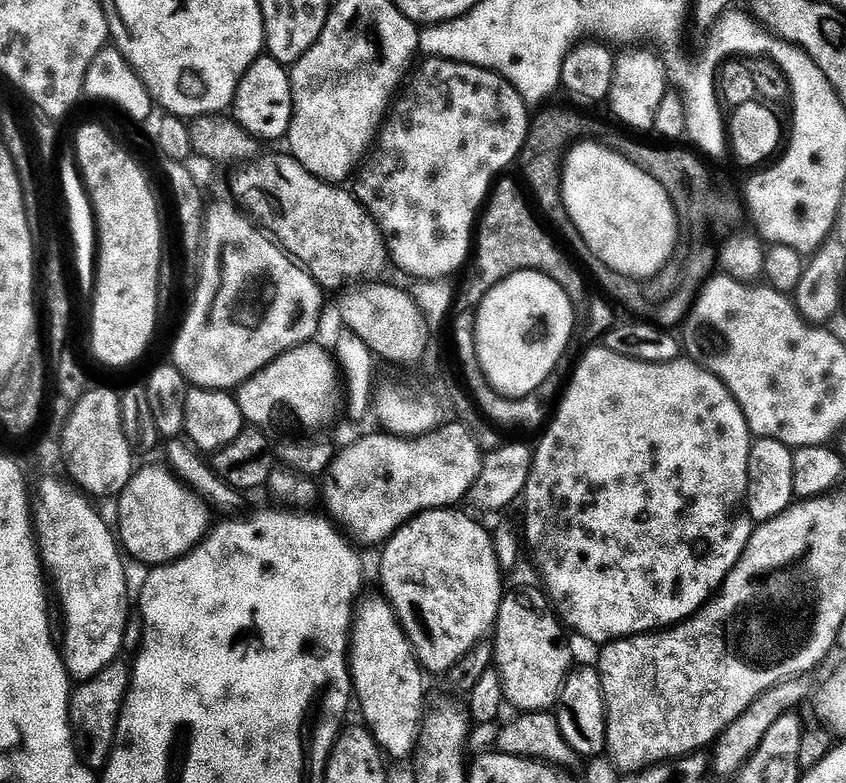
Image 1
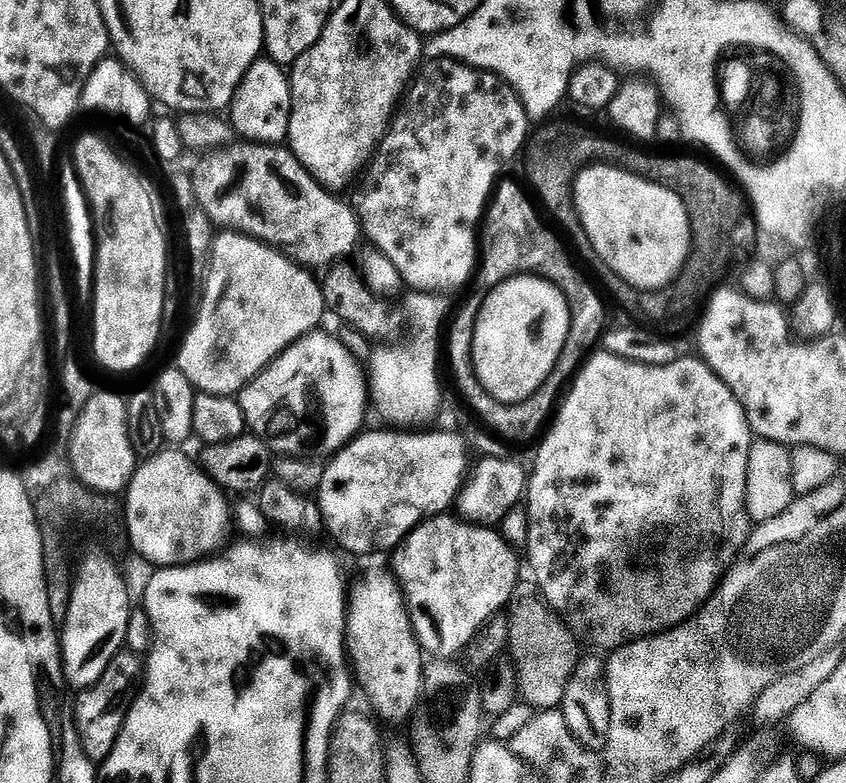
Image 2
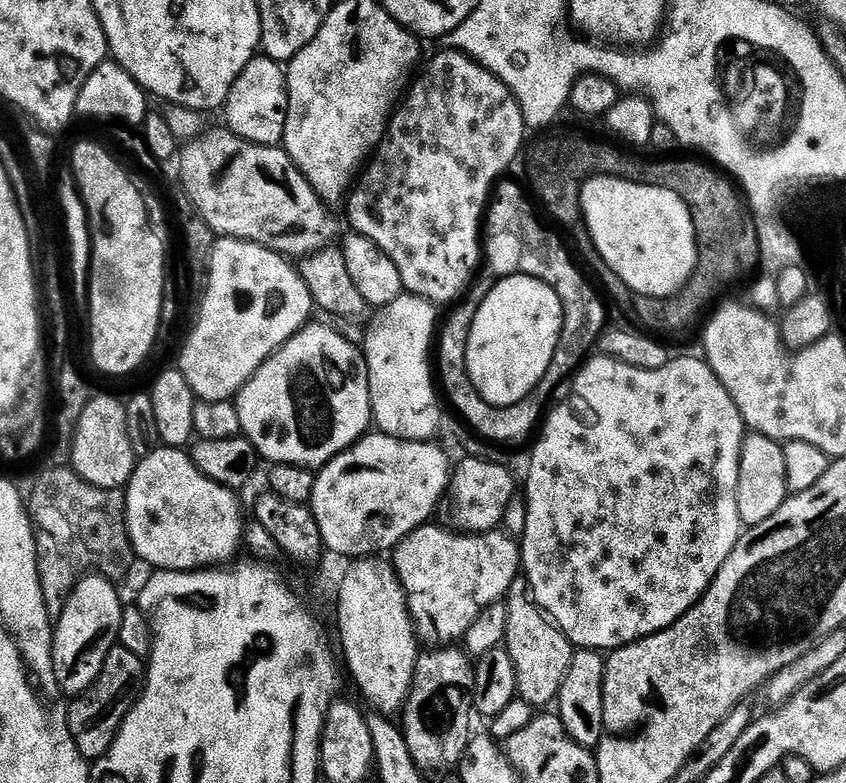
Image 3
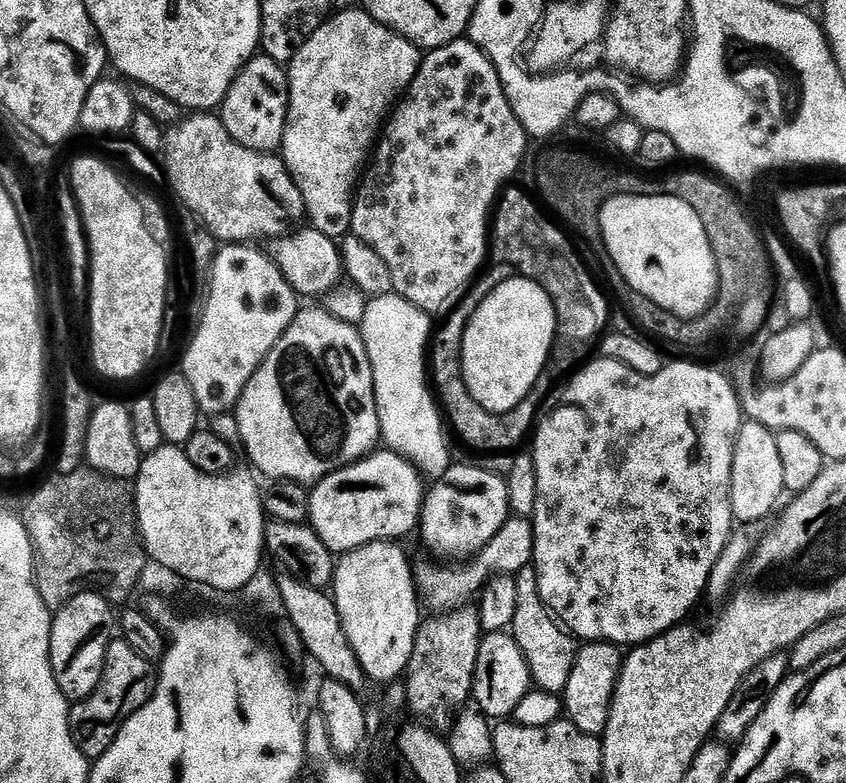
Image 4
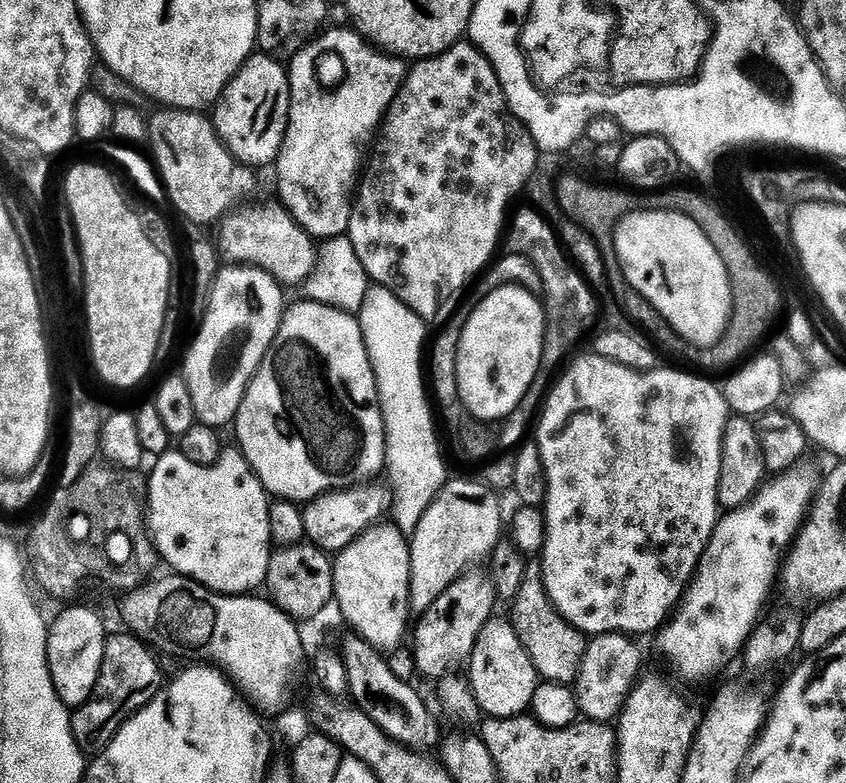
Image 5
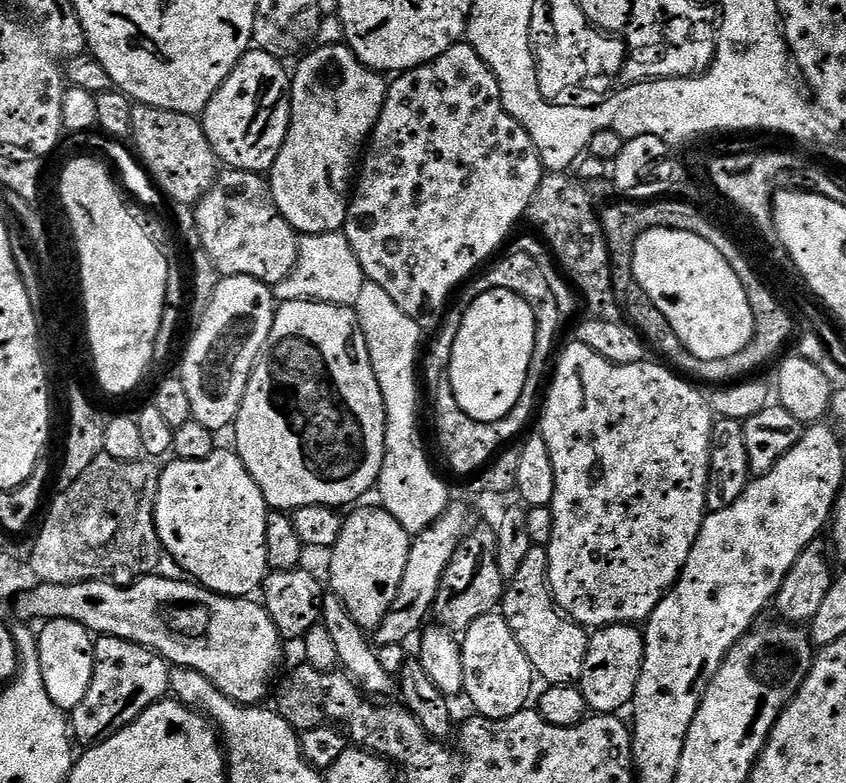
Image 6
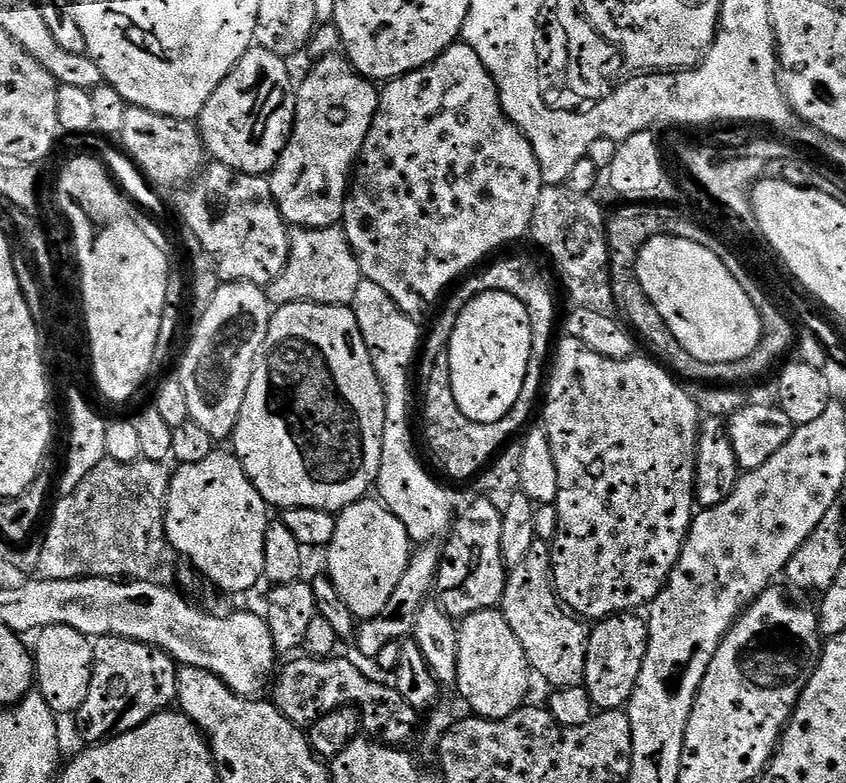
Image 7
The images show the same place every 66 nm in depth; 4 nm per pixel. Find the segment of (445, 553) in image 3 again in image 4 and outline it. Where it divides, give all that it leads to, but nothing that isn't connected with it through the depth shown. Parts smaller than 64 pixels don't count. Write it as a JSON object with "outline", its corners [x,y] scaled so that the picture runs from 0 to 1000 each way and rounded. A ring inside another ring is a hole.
{"outline":[[[602,660],[576,697],[561,706],[552,718],[544,718],[540,725],[501,725],[491,732],[500,770],[518,779],[539,779],[552,773],[553,766],[566,762],[585,736],[611,734],[616,727],[628,722],[630,710],[630,672],[623,660]]]}

